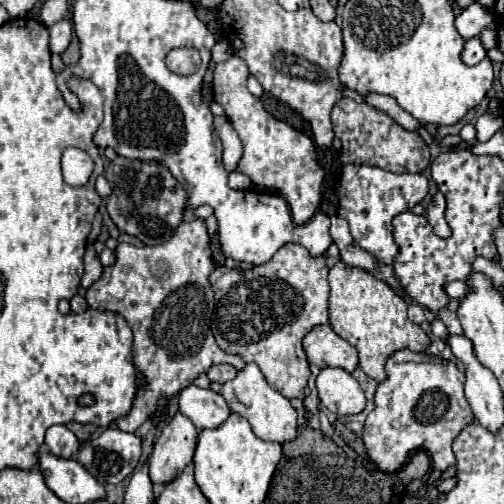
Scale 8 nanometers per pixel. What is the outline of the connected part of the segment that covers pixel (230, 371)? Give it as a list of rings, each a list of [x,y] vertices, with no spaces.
[[[218,364],[218,366],[212,366],[206,374],[208,374],[208,378],[212,382],[224,384],[224,382],[228,382],[228,380],[232,380],[236,376],[236,370],[232,366],[228,366],[228,364]]]

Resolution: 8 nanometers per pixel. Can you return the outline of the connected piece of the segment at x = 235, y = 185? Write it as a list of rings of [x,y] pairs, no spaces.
[[[232,172],[228,186],[230,186],[232,190],[246,190],[246,188],[252,186],[252,182],[248,180],[248,176],[244,176],[244,174],[240,174],[240,172]]]

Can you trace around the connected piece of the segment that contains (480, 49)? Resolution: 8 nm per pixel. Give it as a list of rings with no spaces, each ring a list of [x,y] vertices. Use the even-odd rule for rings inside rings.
[[[474,36],[474,38],[470,38],[470,40],[464,42],[464,48],[462,48],[460,58],[468,66],[476,66],[478,62],[482,62],[486,58],[486,48],[482,46],[480,36]]]

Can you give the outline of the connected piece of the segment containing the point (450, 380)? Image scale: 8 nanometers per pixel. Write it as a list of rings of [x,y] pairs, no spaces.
[[[400,350],[388,358],[388,380],[378,384],[376,408],[364,422],[364,446],[368,456],[384,472],[400,470],[408,458],[424,450],[432,458],[436,470],[446,470],[456,464],[452,440],[474,418],[468,400],[464,398],[464,372],[452,362]]]

